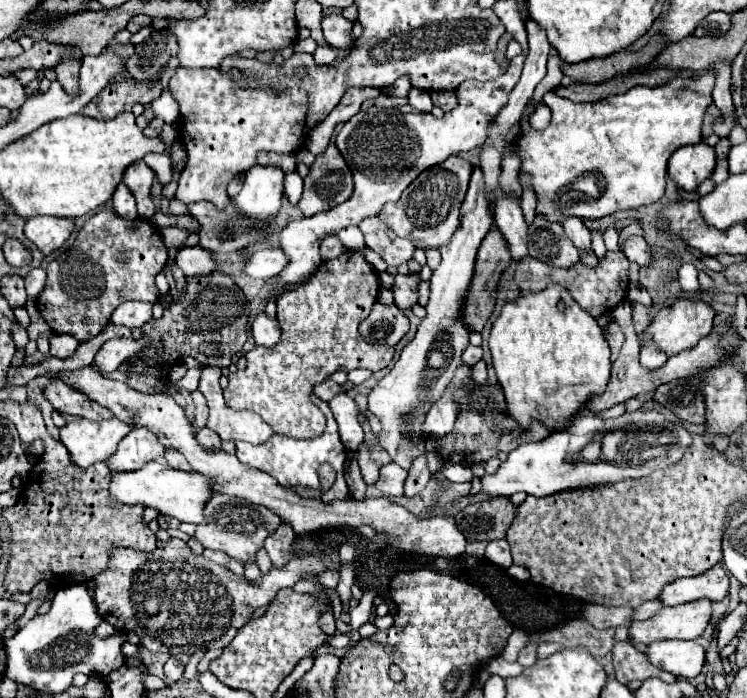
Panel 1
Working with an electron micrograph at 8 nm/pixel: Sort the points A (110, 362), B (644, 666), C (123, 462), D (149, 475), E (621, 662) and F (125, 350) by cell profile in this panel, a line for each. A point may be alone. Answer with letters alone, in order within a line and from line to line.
A F
B E
C
D

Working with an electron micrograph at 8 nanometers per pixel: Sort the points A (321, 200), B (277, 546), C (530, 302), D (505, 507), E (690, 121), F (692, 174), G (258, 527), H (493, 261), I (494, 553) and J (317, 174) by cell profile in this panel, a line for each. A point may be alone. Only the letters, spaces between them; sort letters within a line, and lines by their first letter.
A J
B
C
D
E
F
G
H
I

